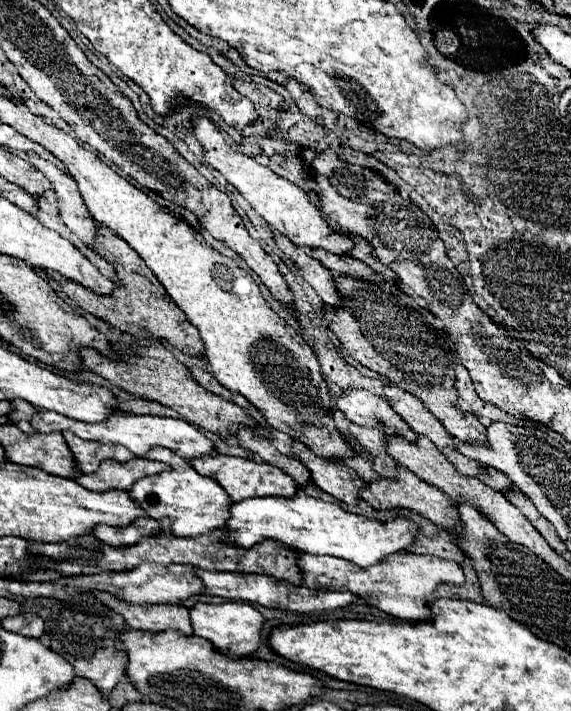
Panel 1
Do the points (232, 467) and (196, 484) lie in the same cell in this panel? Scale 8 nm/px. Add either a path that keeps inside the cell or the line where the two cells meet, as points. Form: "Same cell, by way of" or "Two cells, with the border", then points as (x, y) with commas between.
Two cells, with the border (189, 461), (189, 464), (201, 476), (208, 476), (216, 480), (217, 484), (220, 484), (221, 488), (225, 489), (232, 503)

